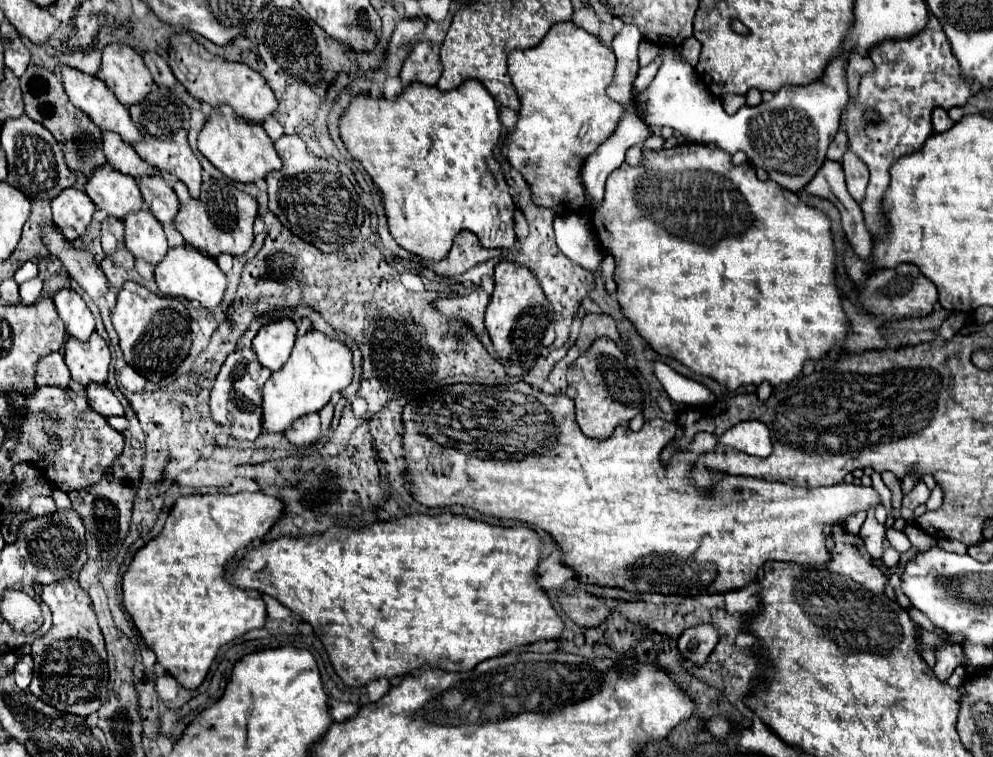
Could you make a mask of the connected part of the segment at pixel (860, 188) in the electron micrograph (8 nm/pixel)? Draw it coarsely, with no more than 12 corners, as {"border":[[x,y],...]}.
{"border":[[846,152],[842,168],[848,192],[862,202],[868,186],[868,168]]}

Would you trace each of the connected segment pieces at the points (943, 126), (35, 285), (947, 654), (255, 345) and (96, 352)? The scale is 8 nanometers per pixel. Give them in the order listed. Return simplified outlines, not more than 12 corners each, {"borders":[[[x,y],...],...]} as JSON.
{"borders":[[[946,110],[932,112],[934,132],[946,132],[954,126]],[[32,278],[20,286],[20,302],[34,304],[42,280]],[[960,644],[934,646],[938,680],[948,680],[956,666],[966,664]],[[270,322],[252,342],[258,362],[278,372],[294,346],[296,324]],[[98,332],[68,338],[64,360],[74,382],[106,384],[110,350]]]}

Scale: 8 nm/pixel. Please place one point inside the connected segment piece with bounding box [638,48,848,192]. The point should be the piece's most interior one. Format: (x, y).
(788, 136)

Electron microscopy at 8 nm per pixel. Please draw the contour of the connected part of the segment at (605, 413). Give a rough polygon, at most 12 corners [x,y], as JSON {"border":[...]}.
{"border":[[608,338],[568,368],[582,432],[606,440],[650,404]]}

